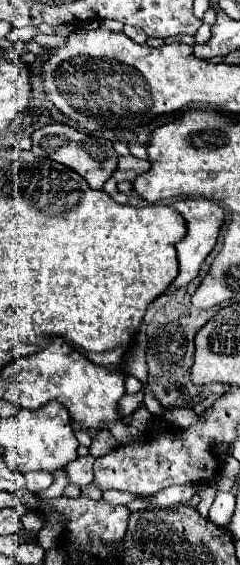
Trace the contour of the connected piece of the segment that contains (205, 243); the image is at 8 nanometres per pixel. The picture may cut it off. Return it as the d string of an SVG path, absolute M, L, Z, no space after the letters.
M184 199L184 201L176 201L172 207L176 211L180 211L180 215L188 223L186 237L176 245L178 259L180 259L180 273L174 281L176 285L186 285L188 281L192 281L198 275L200 265L208 257L208 253L214 249L214 245L218 241L218 235L220 235L220 227L224 225L224 209L218 203L208 201L208 199Z

